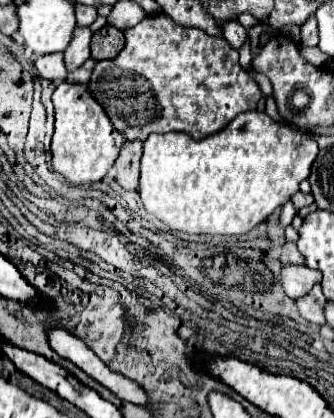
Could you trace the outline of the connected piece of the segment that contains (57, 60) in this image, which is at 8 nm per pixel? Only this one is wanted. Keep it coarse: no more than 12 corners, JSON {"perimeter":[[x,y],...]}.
{"perimeter":[[62,52],[46,54],[36,60],[40,78],[54,84],[66,80]]}

